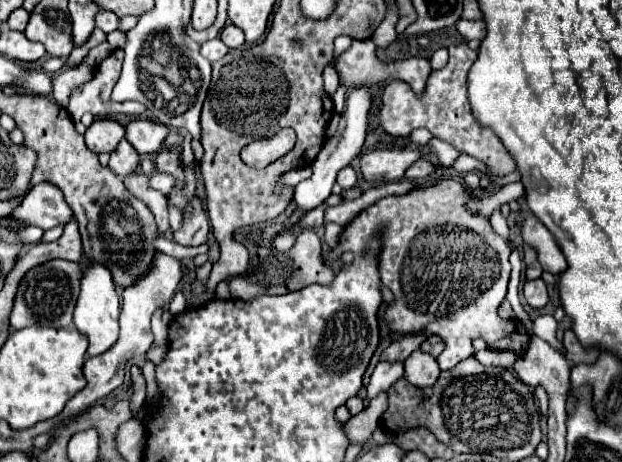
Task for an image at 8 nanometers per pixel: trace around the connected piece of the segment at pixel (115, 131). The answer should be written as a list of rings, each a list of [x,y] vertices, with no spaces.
[[[94,119],[84,135],[86,147],[94,153],[112,153],[122,137],[124,127],[114,119]]]

